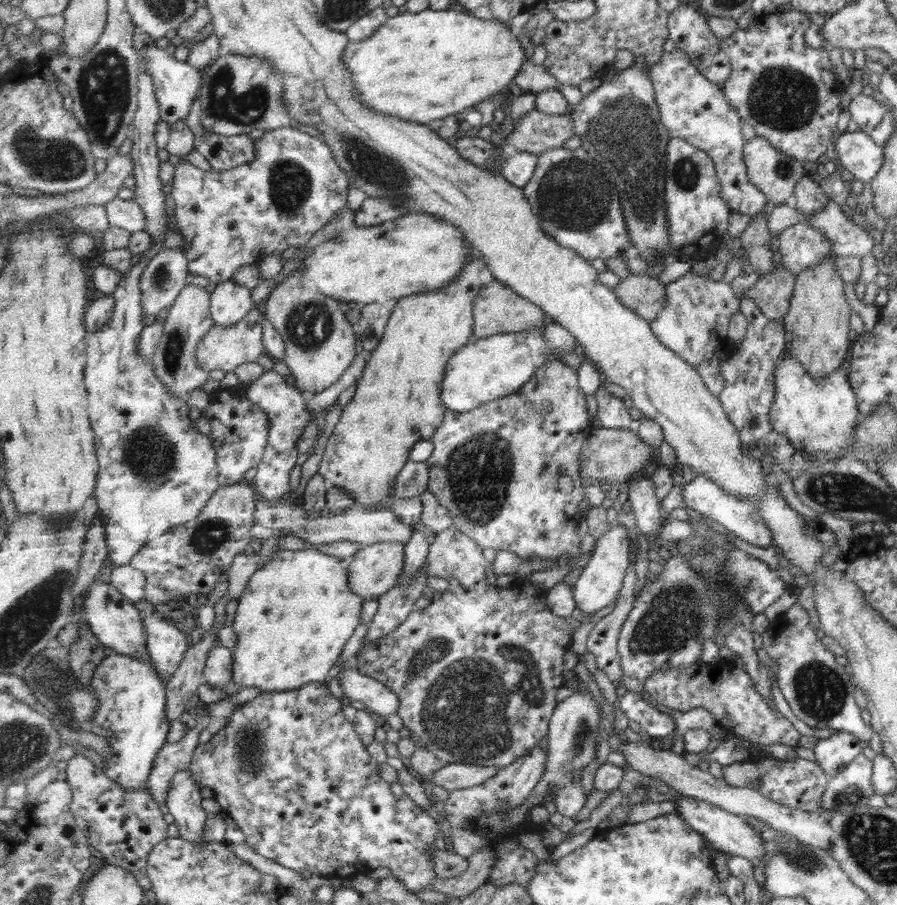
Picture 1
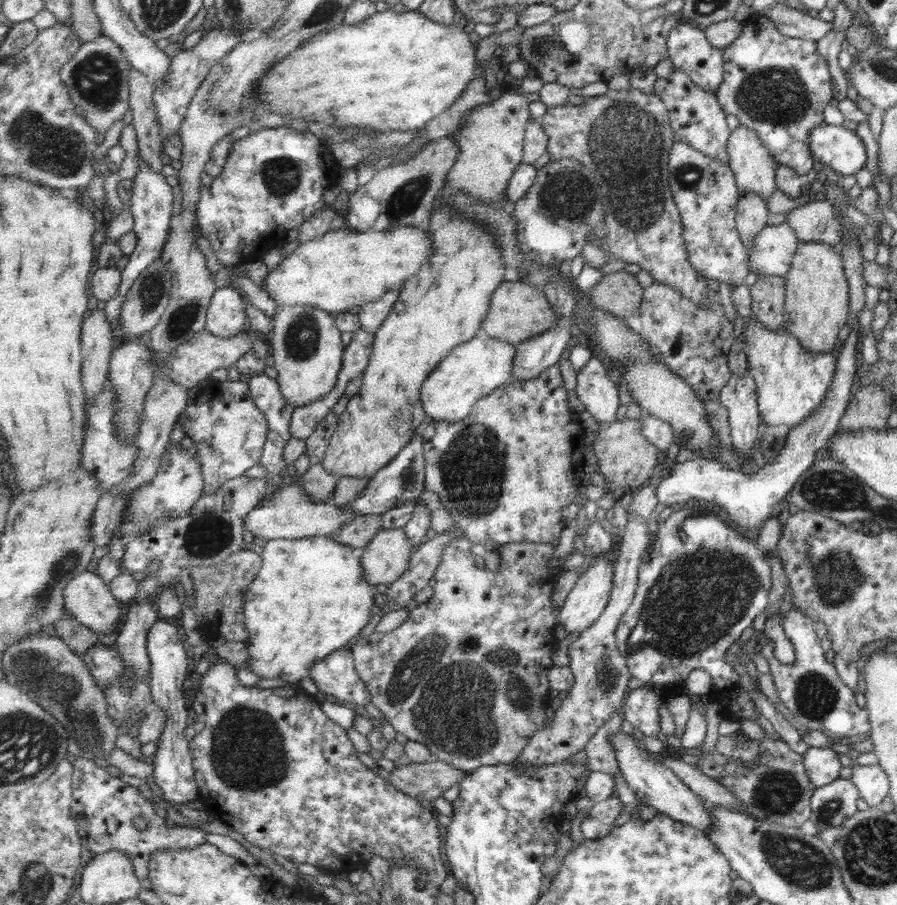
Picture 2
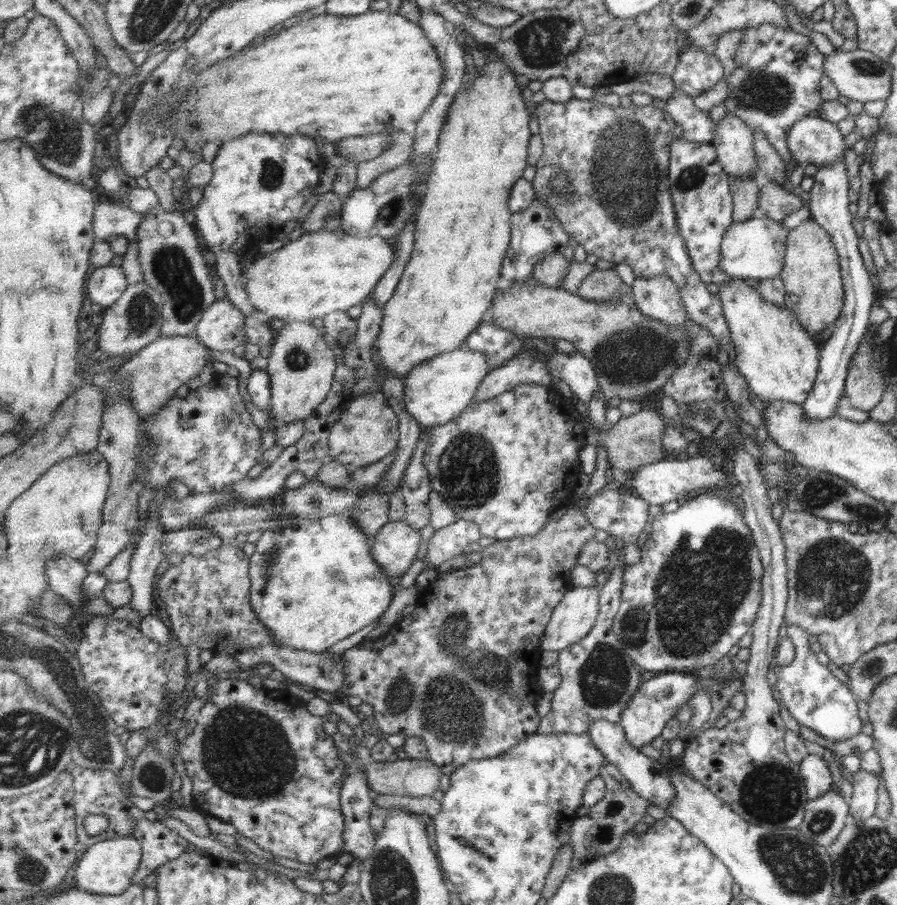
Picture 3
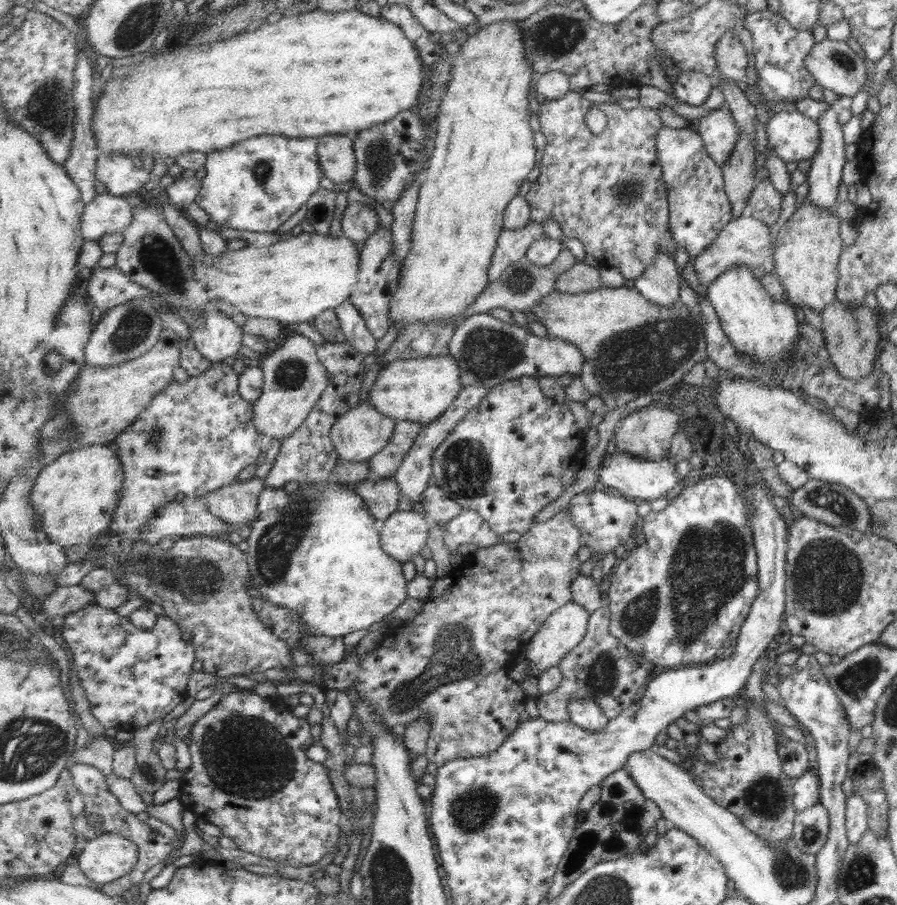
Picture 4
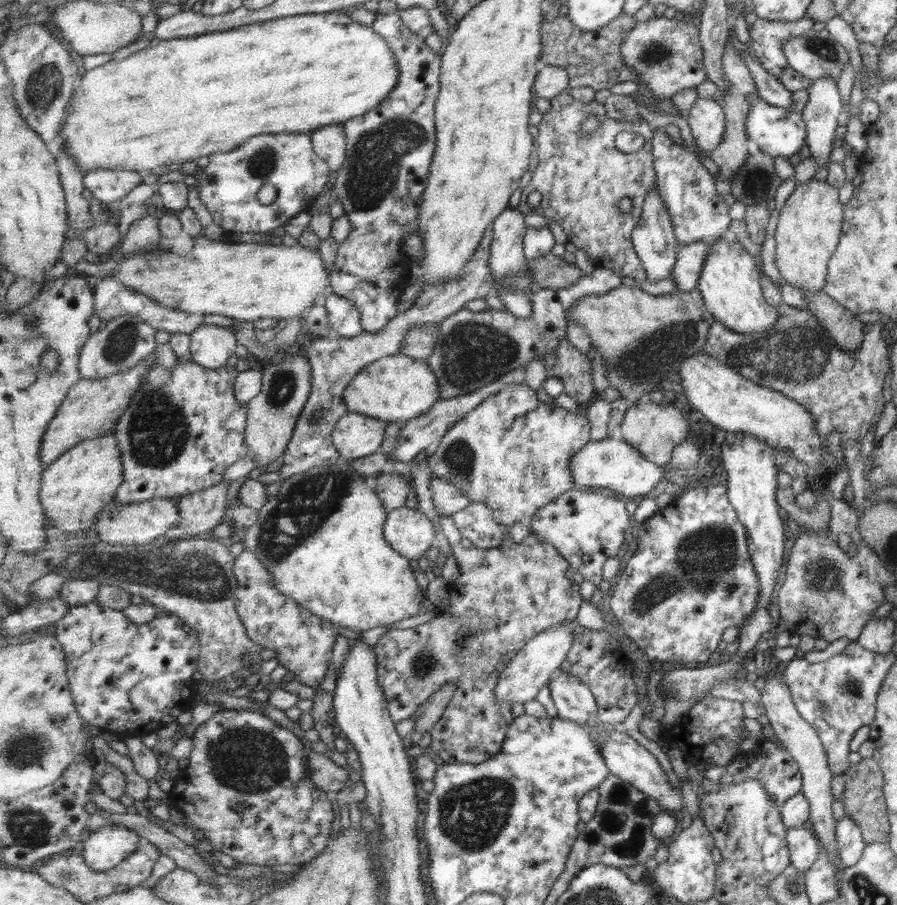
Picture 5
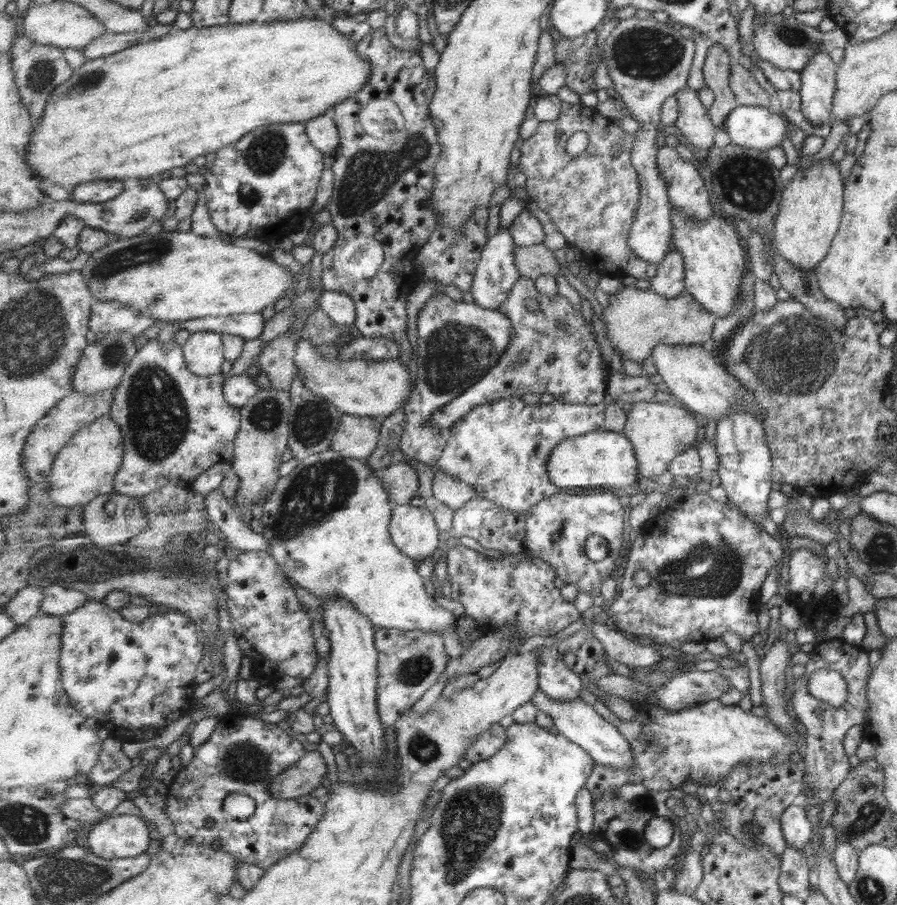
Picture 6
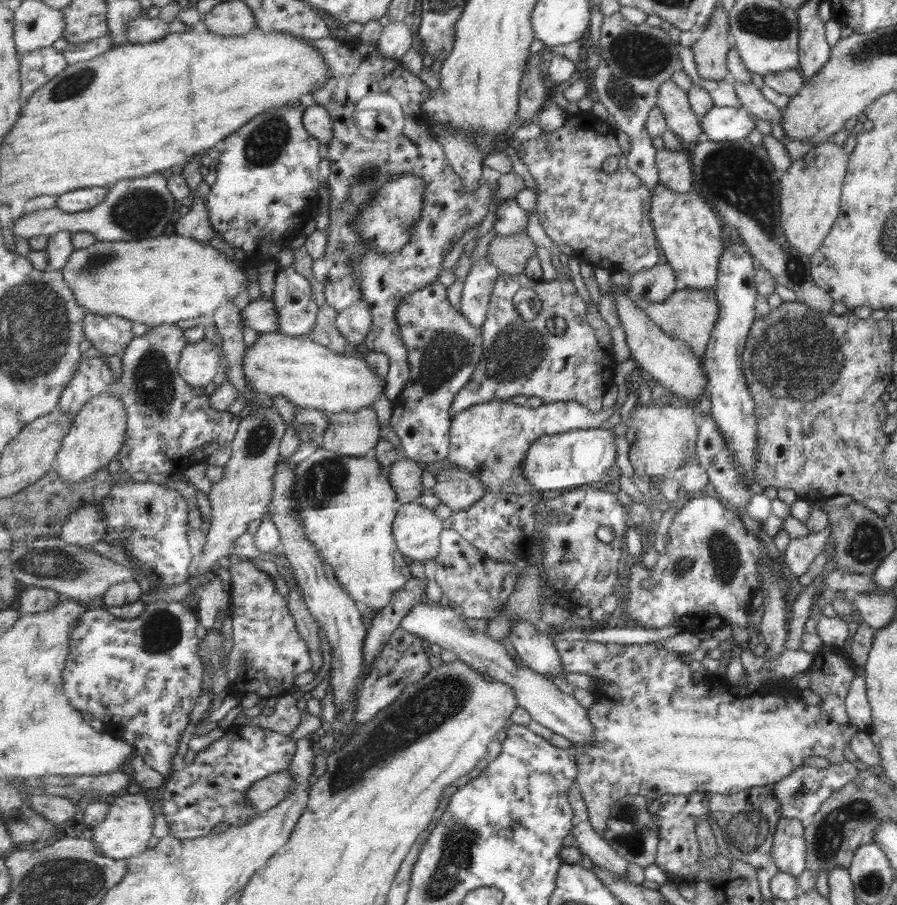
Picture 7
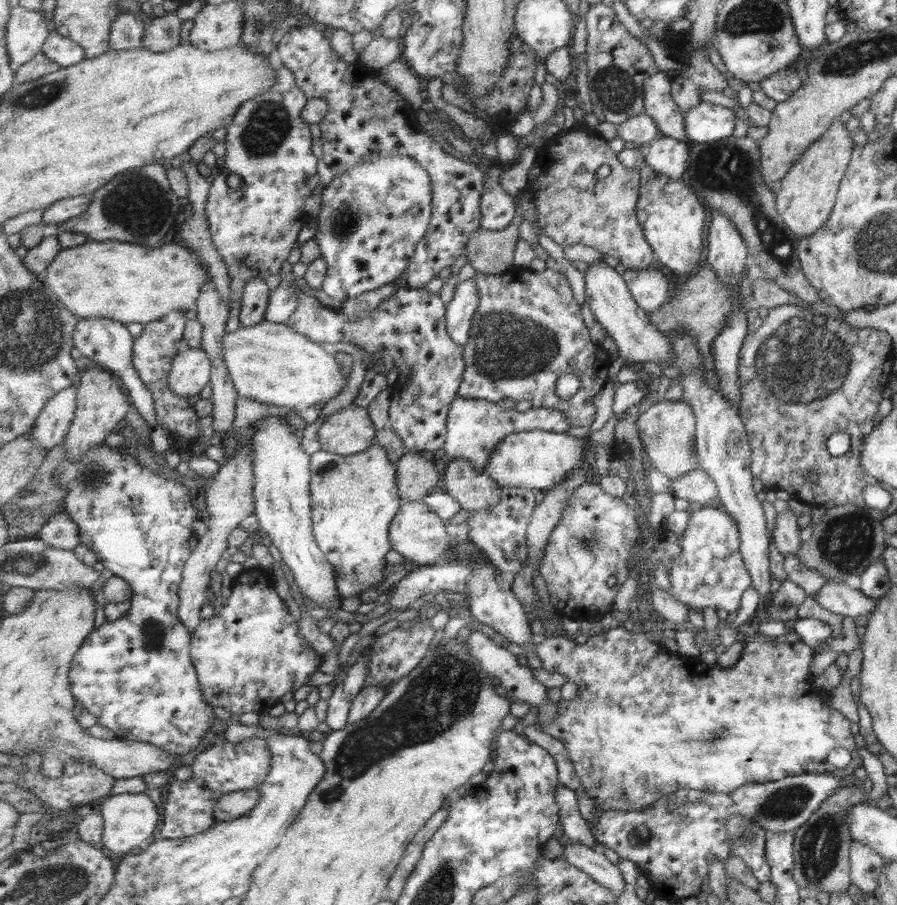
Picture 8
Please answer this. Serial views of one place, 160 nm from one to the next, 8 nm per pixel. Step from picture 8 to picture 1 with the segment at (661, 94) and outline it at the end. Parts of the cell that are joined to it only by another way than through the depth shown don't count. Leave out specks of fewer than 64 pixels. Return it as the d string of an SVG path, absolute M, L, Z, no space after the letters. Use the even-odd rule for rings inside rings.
M761 137L745 142L742 158L749 181L765 194L769 206L784 204L796 180L807 175L803 163L773 148Z

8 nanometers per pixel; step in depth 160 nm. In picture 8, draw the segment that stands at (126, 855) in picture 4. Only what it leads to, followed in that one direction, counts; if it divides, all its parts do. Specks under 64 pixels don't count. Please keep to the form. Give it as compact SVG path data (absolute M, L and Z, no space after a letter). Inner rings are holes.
M117 794L102 800L97 808L104 819L104 834L101 846L115 854L128 853L133 848L143 848L143 844L153 836L159 824L159 810L147 794Z

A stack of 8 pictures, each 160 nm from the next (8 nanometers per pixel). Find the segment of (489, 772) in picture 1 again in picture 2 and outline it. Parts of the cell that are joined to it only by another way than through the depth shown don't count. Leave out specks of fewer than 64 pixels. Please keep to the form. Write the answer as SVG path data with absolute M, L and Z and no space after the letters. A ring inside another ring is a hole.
M435 761L397 765L390 772L392 786L423 802L432 803L454 784L460 785L471 772L463 771L448 762Z

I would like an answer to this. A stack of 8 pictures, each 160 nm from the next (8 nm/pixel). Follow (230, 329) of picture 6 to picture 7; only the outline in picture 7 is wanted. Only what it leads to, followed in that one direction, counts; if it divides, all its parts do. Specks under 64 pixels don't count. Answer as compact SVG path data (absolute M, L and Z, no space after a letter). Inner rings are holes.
M256 296L255 300L247 301L241 308L241 320L258 335L279 331L279 312L273 297Z

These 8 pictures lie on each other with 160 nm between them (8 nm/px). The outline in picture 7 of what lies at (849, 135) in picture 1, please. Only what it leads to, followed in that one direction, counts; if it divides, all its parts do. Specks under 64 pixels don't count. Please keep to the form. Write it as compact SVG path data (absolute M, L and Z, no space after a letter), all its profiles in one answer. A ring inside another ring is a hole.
M714 106L701 120L704 136L711 141L740 141L754 128L754 115L742 107Z

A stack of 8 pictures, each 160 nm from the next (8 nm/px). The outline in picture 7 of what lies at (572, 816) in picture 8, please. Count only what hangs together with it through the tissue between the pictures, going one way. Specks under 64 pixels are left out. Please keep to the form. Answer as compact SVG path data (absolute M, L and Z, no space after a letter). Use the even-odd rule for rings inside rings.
M577 787L569 792L569 803L575 812L572 835L577 848L587 855L593 864L606 868L635 884L643 884L645 882L643 867L613 851L609 842L593 828L585 800Z

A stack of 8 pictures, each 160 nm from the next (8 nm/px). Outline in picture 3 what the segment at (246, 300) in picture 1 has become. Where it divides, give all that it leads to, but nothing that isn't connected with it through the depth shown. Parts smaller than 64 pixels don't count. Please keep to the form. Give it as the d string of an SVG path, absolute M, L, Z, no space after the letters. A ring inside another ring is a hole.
M225 296L205 310L196 335L203 345L213 350L240 353L246 345L246 316Z

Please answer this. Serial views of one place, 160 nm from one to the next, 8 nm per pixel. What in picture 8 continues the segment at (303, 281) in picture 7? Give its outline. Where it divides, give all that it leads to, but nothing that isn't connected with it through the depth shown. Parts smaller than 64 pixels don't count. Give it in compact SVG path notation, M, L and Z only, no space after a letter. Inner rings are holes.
M296 281L296 285L298 285L296 291L299 303L297 303L295 313L287 321L287 326L291 326L293 330L297 330L300 334L306 335L307 338L313 339L314 342L319 344L343 342L361 346L366 351L365 356L369 364L376 363L376 358L380 352L387 350L387 354L391 356L394 366L400 373L397 381L392 384L394 389L390 406L392 429L409 451L416 453L435 452L435 450L443 448L448 438L447 423L451 405L459 396L458 392L467 366L464 346L459 346L455 343L455 340L451 339L449 323L447 323L448 305L445 306L441 296L437 293L433 294L429 290L424 290L424 288L401 287L391 298L381 302L379 308L375 312L371 312L369 318L349 322L345 314L328 306L323 306L313 296L313 293L303 290L299 282Z

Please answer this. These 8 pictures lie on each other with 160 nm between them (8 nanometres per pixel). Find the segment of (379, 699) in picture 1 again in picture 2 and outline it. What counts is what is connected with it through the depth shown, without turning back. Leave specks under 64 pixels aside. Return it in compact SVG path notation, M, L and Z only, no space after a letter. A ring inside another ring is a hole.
M349 645L339 652L339 666L337 660L321 660L310 670L310 678L318 690L334 696L339 702L347 701L361 706L367 706L369 702L372 704L371 693L357 674L352 647Z

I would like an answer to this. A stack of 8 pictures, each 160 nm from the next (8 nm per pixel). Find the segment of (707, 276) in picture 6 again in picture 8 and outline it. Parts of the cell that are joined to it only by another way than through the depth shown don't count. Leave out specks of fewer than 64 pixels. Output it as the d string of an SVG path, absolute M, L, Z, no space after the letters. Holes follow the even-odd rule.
M648 163L639 168L642 173L641 198L638 202L638 219L646 233L647 242L654 247L658 260L675 277L687 278L701 270L705 256L705 205L703 200L683 182L664 177Z

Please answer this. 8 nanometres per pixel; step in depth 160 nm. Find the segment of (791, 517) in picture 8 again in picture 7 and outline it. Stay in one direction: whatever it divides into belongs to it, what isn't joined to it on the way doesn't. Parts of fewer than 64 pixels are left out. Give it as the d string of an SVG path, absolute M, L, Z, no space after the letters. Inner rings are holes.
M825 526L817 533L809 532L807 536L789 539L783 549L783 562L787 570L795 578L805 574L807 566L822 551L829 536L830 530Z

